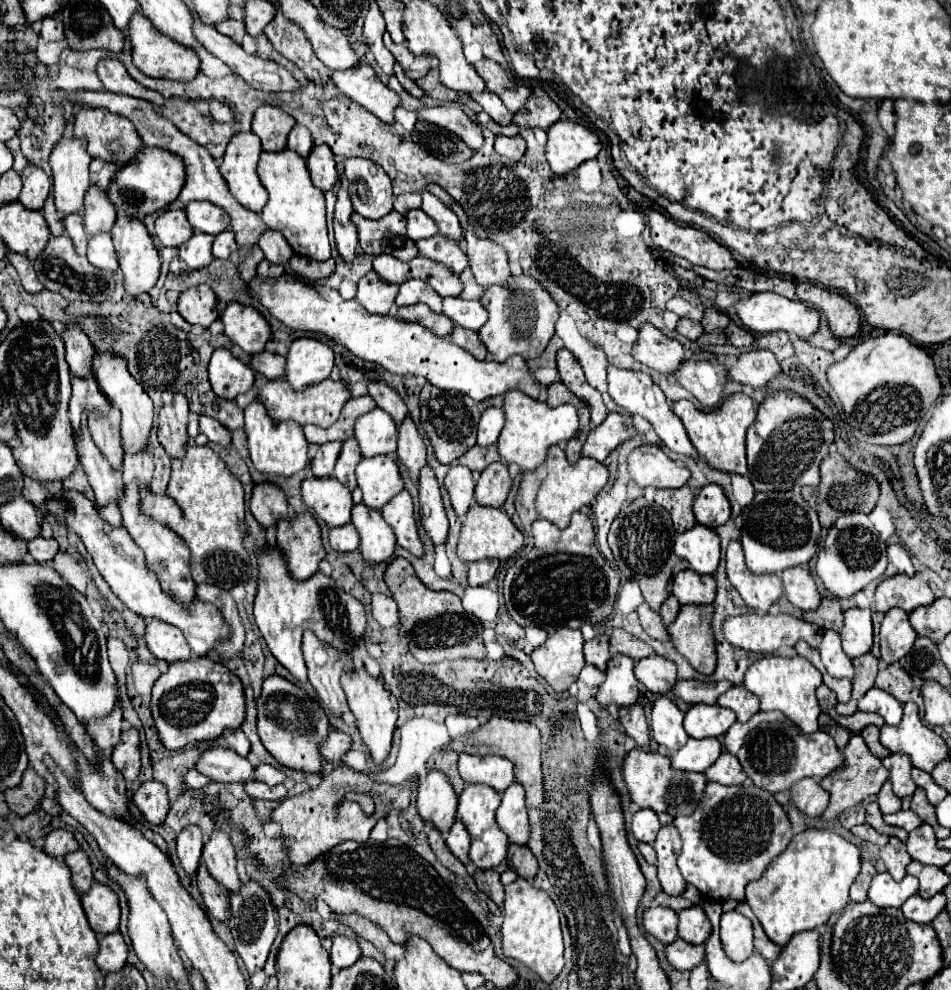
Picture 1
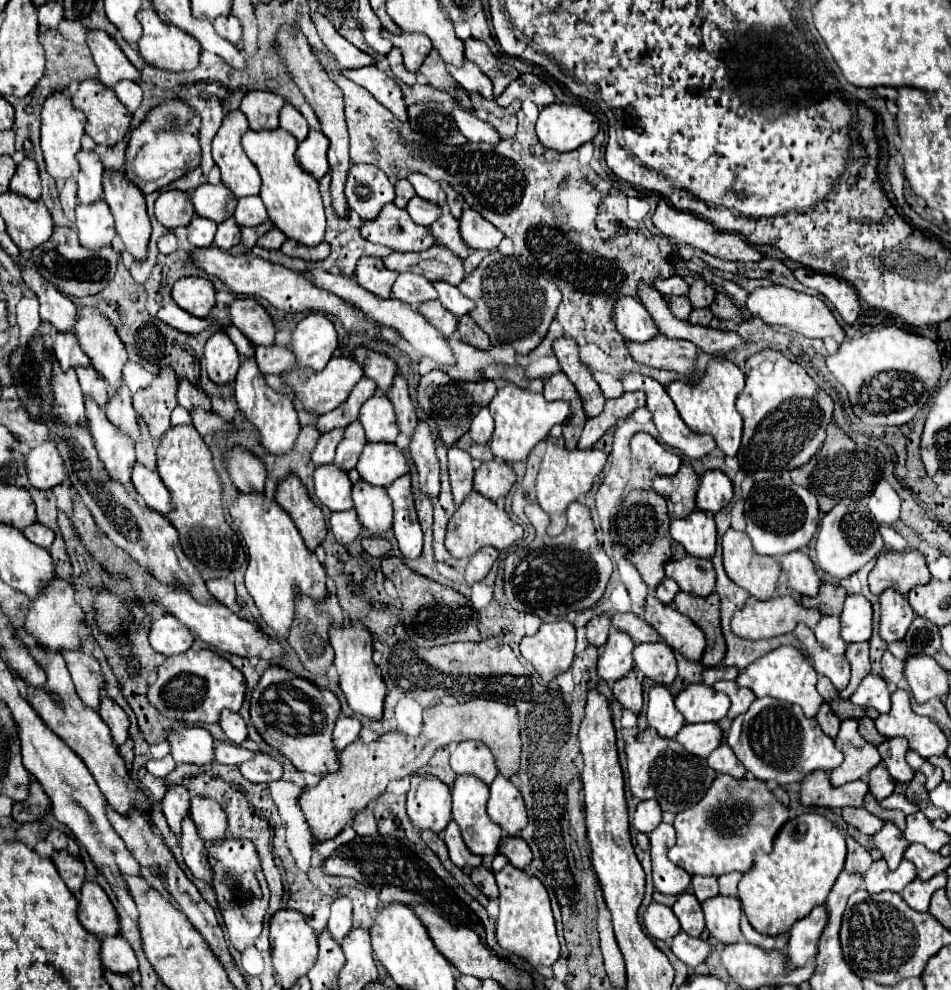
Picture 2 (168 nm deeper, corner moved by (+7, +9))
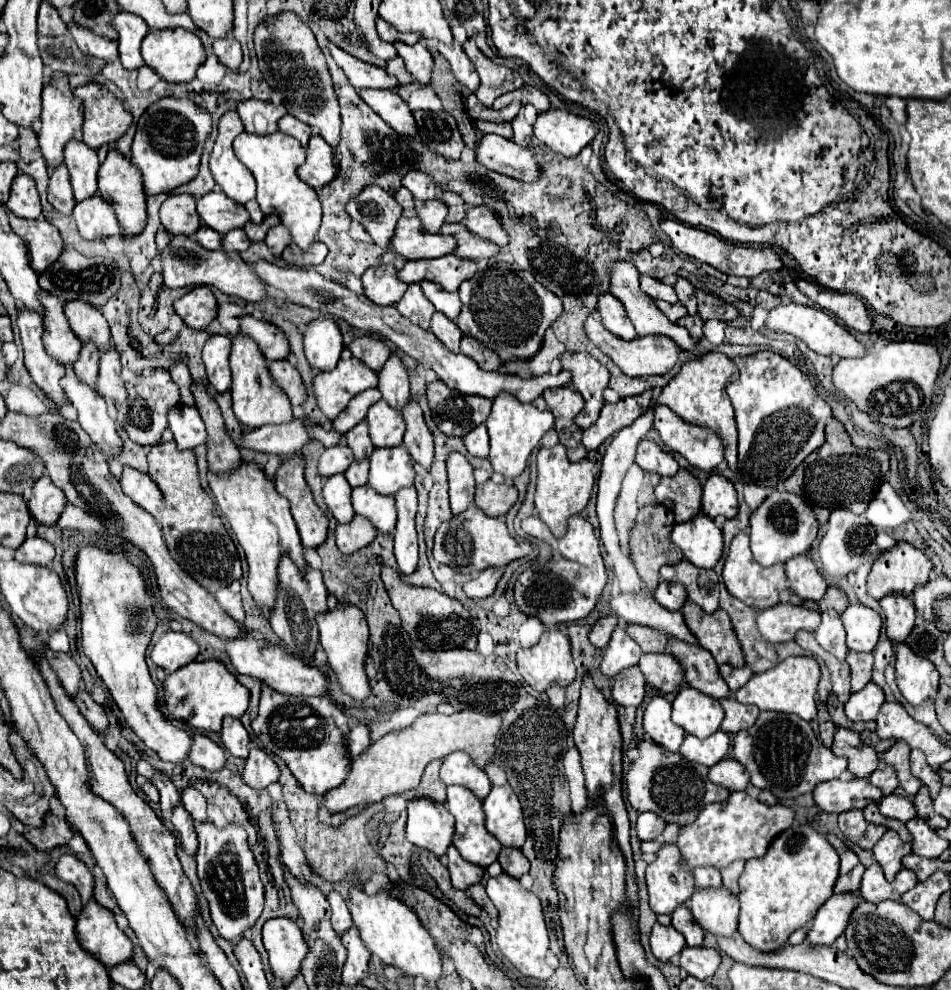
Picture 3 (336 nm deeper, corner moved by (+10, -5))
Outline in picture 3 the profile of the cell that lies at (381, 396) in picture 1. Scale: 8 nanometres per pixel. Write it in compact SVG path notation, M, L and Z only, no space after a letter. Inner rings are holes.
M364 334L360 338L354 338L348 344L348 348L350 348L352 356L356 356L358 360L362 360L374 372L380 372L382 366L384 366L384 362L390 356L388 344L384 340L380 340L378 336L374 336L374 334Z

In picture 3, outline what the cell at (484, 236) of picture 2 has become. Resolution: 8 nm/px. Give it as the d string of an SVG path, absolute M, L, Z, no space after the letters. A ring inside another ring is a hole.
M470 208L464 224L470 228L470 232L498 244L500 248L506 248L510 242L508 232L504 232L502 224L498 224L498 216L494 216L494 212L490 212L488 208Z

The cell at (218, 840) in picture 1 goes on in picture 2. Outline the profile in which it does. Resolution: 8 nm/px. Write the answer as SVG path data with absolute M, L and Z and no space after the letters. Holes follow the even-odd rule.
M203 796L191 798L191 818L199 830L199 836L205 844L221 842L227 834L227 816L221 810L221 806Z

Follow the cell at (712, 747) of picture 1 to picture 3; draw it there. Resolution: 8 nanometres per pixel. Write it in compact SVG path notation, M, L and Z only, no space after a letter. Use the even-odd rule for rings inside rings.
M722 730L714 732L712 736L704 738L704 740L688 734L680 746L680 754L692 762L698 762L704 766L714 766L716 762L720 762L726 756L728 746L730 746L728 734Z

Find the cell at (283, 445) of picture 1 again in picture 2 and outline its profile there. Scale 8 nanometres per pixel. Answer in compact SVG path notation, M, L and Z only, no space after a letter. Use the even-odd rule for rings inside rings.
M243 358L241 360L241 366L239 366L239 372L237 372L237 378L235 378L235 400L237 400L239 410L243 412L243 416L255 426L259 442L267 452L285 454L293 448L293 444L299 436L297 410L295 410L293 402L287 396L277 394L275 390L271 390L263 382L263 374L259 372L253 358Z

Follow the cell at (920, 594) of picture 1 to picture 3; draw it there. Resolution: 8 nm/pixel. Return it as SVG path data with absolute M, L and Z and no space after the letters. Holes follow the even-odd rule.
M898 542L894 548L880 552L878 558L872 564L872 570L868 574L868 594L876 600L888 596L888 594L902 594L910 596L918 584L924 584L932 572L932 560L916 546L908 542Z

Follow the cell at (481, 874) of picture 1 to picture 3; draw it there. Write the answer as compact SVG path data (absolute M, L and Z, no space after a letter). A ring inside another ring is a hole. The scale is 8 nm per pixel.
M474 884L474 886L470 886L466 892L470 894L470 898L472 898L492 920L498 918L498 910L496 910L496 906L490 902L490 898L488 898L488 894L486 894L486 890L484 890L482 884Z

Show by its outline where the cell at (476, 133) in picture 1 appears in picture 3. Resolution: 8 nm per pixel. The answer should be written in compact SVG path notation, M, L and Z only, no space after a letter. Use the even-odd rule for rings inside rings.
M486 134L476 146L476 160L494 172L502 172L514 180L534 182L540 178L540 166L534 154L518 146L514 140L498 134Z

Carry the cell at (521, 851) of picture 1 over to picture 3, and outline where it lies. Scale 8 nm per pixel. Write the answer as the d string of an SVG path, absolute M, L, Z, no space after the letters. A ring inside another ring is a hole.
M502 848L498 862L502 864L502 870L514 878L520 878L530 870L530 862L526 860L526 856L522 856L518 848Z

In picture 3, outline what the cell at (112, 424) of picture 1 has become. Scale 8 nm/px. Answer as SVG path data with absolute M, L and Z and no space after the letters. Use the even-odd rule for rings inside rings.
M82 344L78 360L74 362L74 370L88 386L94 386L94 380L98 376L98 360L100 360L98 348L94 348L94 344Z

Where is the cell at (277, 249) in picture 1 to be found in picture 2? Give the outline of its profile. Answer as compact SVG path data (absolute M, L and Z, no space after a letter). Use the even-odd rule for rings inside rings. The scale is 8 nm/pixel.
M247 196L247 198L239 198L239 204L235 208L235 214L233 214L237 226L251 226L251 228L257 228L261 226L269 216L267 216L267 210L261 202L259 196Z

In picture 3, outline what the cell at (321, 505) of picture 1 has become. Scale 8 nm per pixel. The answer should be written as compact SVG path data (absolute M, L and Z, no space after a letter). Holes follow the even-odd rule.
M334 474L326 478L324 484L324 500L338 522L350 522L354 518L354 508L350 506L350 484L344 474Z

